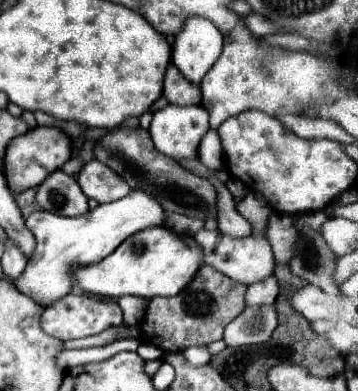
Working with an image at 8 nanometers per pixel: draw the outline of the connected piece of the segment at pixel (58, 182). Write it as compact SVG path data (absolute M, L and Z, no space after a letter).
M61 170L53 172L39 186L37 202L43 210L61 216L83 216L89 212L87 196L81 192L77 180L63 174Z

